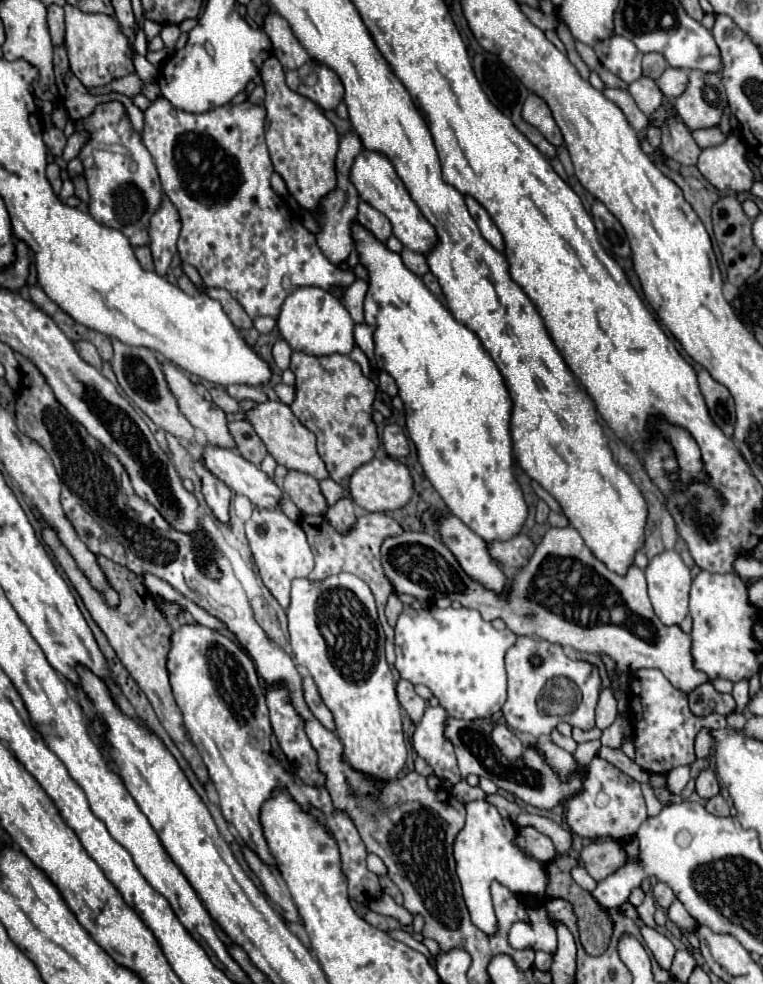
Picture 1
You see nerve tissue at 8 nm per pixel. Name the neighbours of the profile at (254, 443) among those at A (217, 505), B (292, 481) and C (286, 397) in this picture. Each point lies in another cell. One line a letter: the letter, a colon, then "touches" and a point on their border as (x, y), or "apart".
A: apart
B: apart
C: apart

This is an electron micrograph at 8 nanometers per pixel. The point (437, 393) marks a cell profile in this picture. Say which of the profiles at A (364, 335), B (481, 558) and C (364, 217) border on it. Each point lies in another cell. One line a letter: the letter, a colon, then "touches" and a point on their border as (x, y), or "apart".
A: touches (373, 344)
B: touches (468, 526)
C: touches (369, 231)

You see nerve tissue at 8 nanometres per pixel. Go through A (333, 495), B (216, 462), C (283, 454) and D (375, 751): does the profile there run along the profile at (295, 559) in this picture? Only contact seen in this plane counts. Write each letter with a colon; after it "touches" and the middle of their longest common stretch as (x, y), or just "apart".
A: apart
B: touches (270, 508)
C: apart
D: touches (290, 589)

